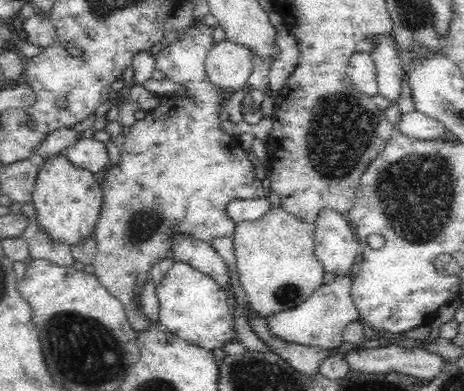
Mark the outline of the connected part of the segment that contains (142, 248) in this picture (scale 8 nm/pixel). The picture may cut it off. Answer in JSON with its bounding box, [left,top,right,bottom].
[90,20,269,335]

